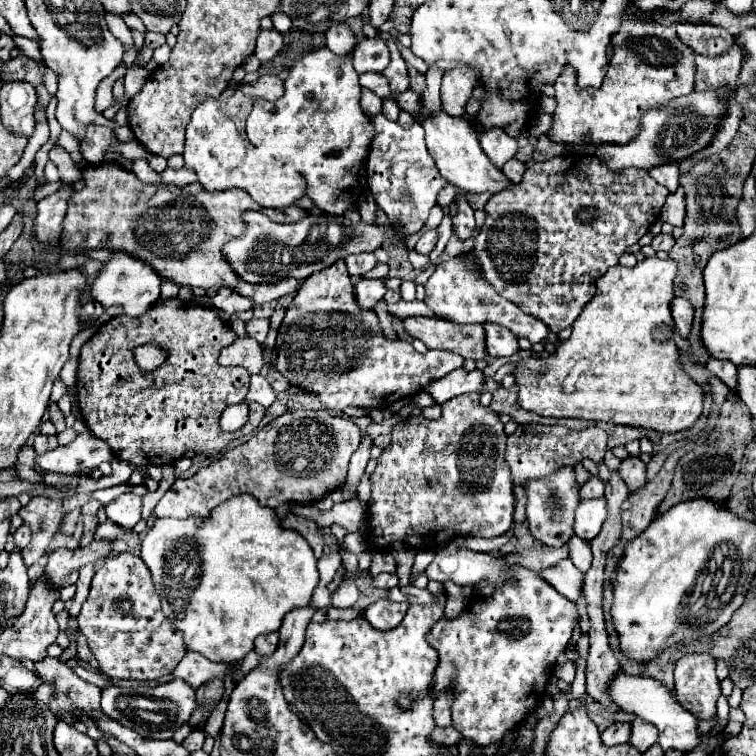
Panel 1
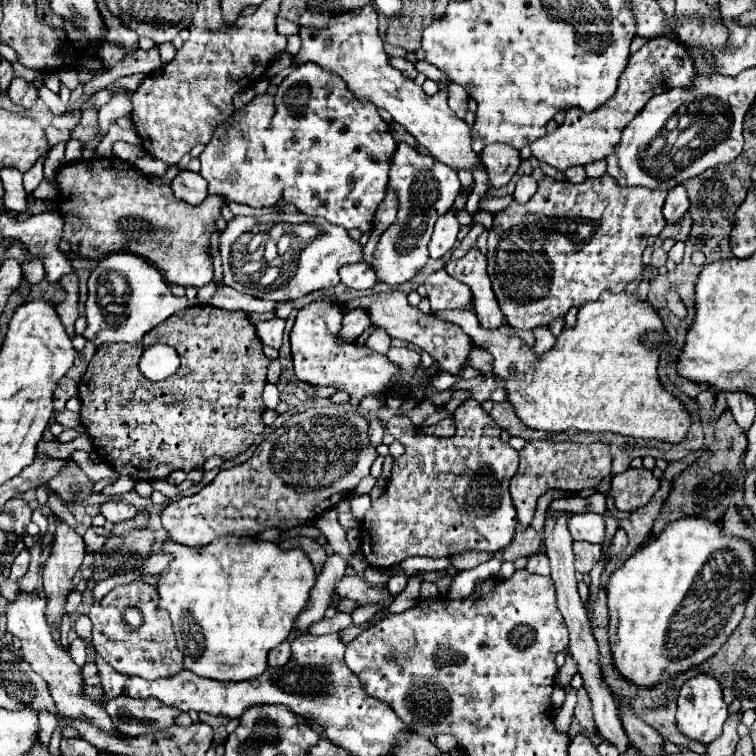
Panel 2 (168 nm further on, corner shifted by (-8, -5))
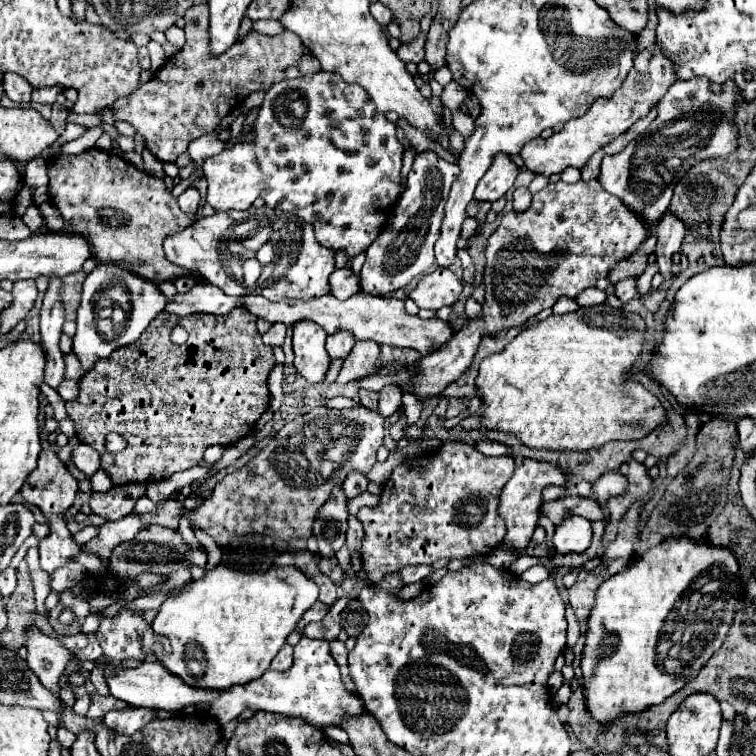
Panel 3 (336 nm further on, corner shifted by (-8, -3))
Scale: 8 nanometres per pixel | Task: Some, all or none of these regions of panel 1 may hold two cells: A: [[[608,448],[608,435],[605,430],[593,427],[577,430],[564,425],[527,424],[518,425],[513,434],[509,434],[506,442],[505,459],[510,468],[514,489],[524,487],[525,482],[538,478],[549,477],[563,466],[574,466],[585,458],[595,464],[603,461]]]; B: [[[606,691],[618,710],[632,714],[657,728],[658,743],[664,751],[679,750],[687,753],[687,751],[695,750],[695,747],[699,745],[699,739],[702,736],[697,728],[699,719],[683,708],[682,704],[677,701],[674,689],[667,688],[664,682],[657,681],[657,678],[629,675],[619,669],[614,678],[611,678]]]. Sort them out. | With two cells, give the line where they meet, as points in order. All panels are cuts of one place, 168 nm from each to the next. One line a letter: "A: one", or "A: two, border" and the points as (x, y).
A: one
B: one

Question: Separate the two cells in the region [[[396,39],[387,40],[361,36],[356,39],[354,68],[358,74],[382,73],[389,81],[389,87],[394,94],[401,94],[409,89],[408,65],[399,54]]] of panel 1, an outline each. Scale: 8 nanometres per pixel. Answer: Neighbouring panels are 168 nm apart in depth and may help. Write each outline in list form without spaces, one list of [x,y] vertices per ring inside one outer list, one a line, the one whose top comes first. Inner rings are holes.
[[[361,36],[356,39],[354,68],[358,74],[382,73],[391,63],[391,54],[385,40]]]
[[[393,37],[385,40],[391,54],[391,63],[389,67],[383,70],[382,74],[387,77],[389,81],[389,87],[394,94],[401,94],[409,89],[409,72],[408,65],[403,60],[403,56],[399,54],[399,48],[397,47],[396,39]]]

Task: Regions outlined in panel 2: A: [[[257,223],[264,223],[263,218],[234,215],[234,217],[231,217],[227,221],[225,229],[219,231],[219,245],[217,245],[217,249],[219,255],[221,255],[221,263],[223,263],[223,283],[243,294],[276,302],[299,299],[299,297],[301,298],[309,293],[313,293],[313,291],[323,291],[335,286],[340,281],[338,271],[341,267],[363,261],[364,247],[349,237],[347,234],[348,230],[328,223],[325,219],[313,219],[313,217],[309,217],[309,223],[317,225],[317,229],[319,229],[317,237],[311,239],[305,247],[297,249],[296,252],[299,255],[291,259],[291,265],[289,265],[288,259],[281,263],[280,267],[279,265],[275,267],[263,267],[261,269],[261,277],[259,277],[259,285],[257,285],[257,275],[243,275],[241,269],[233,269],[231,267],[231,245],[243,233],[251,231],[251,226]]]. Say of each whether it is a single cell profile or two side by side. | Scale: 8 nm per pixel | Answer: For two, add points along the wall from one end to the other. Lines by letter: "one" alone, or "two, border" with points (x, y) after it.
A: one

